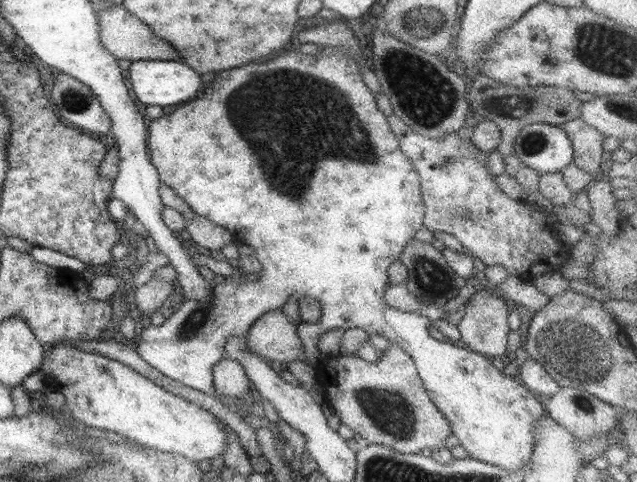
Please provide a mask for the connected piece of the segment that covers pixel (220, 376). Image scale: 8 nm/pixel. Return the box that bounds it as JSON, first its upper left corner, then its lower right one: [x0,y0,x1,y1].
[212,357,248,398]

